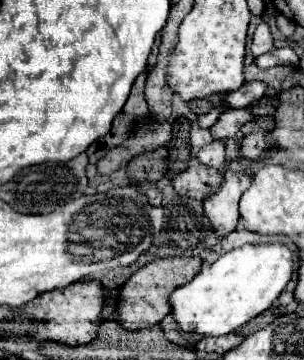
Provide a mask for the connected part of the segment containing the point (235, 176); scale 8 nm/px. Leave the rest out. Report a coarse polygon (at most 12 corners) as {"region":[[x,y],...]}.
{"region":[[239,141],[227,143],[227,175],[205,201],[217,237],[239,221],[239,199],[251,185]]}

